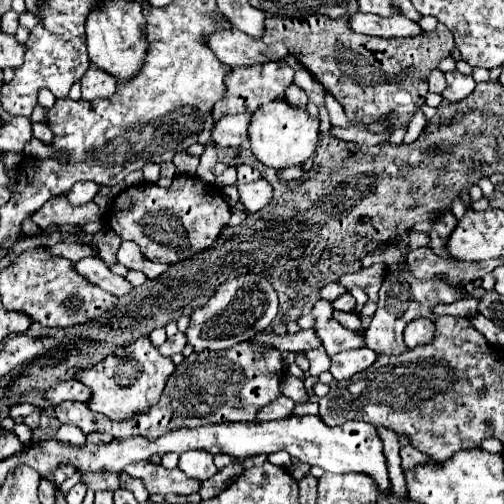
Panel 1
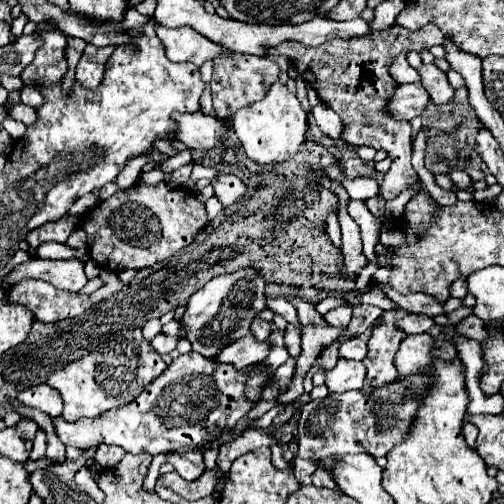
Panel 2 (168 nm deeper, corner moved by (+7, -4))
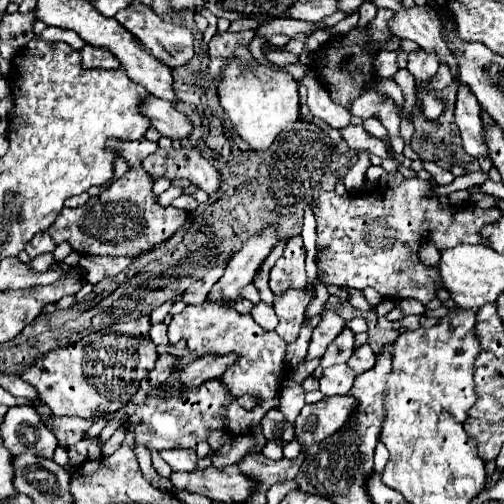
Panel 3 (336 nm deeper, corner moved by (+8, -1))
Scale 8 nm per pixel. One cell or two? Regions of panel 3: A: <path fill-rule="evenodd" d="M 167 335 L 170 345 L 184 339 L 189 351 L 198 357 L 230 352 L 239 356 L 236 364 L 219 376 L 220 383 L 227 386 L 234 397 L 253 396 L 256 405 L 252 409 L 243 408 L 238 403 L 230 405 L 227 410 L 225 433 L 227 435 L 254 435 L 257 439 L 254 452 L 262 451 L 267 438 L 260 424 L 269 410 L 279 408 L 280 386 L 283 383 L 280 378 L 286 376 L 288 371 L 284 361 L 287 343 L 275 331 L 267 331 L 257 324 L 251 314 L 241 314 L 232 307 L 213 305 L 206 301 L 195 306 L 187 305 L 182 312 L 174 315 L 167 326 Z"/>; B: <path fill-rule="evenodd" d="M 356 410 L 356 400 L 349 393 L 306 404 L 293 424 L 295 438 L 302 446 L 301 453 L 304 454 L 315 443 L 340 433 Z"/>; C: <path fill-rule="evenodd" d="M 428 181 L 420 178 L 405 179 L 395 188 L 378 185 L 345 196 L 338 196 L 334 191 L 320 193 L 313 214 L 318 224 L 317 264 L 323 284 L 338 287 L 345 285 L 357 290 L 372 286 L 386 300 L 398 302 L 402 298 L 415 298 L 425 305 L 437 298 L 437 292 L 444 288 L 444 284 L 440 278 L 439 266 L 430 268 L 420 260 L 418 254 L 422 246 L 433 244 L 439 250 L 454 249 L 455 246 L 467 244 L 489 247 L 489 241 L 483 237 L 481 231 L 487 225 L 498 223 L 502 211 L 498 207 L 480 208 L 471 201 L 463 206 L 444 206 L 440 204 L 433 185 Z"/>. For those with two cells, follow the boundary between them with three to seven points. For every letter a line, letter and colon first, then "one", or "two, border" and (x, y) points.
A: one
B: one
C: one

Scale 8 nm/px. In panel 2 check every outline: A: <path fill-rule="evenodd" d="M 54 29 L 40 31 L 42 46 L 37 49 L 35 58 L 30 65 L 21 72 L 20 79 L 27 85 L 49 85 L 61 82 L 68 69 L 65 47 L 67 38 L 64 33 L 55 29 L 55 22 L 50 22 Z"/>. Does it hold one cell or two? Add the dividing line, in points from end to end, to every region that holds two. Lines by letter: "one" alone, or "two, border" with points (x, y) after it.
A: one

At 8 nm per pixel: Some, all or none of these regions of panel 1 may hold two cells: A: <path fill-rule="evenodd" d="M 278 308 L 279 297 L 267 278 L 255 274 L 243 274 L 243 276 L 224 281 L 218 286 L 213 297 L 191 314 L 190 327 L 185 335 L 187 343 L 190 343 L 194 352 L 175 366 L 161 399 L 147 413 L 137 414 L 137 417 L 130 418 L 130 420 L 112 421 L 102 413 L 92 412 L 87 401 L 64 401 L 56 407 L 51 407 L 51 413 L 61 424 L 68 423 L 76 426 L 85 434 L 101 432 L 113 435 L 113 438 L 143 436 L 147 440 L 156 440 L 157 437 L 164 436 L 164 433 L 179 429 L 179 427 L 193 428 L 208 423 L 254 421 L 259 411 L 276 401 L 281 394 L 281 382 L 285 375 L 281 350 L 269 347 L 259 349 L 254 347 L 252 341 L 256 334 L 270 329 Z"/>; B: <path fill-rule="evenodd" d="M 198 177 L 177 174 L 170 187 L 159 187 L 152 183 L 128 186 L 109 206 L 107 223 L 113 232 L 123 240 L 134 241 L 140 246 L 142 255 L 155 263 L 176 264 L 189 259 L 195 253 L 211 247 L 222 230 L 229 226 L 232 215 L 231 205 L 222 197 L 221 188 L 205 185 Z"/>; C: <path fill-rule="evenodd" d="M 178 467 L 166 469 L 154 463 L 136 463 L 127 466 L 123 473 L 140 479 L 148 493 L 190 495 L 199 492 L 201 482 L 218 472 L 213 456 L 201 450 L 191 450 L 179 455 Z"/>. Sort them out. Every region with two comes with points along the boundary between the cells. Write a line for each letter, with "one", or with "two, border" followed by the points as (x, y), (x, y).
A: two, border (251, 340), (242, 340), (228, 348), (219, 350), (206, 349), (194, 352)
B: one
C: two, border (176, 468), (179, 468), (188, 476), (200, 482)

